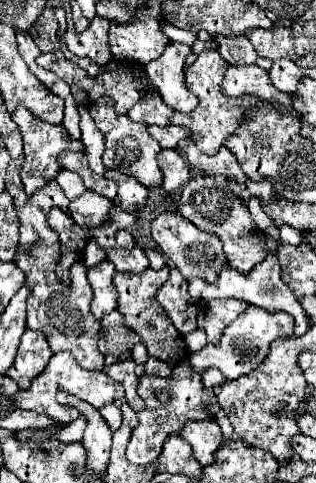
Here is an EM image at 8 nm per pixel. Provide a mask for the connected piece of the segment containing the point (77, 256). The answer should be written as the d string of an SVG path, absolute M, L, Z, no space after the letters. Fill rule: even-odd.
M51 208L47 214L47 224L57 232L61 242L61 258L55 266L57 278L69 286L69 270L75 262L83 262L83 252L87 246L87 234L77 226L61 208Z

